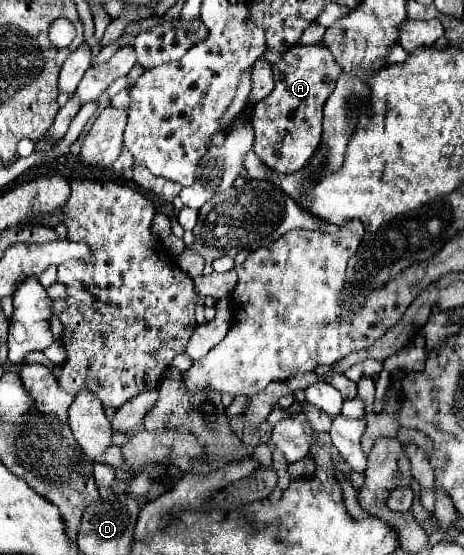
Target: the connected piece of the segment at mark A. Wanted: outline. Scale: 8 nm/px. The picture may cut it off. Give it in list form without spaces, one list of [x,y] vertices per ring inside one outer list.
[[[324,41],[314,45],[294,45],[272,63],[274,91],[252,109],[254,151],[276,173],[296,173],[316,153],[322,137],[322,107],[334,91],[340,63]]]

